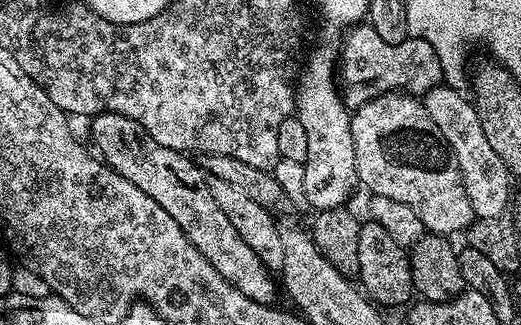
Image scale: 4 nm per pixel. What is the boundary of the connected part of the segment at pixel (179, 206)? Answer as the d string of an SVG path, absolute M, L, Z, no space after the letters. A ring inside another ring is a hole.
M97 113L90 118L91 141L96 145L98 156L103 164L117 171L129 183L133 183L149 199L153 199L187 234L192 247L197 250L211 266L249 299L260 303L270 302L271 285L267 282L267 269L259 262L256 250L248 245L225 219L217 203L207 192L205 173L190 156L178 153L176 149L161 147L156 141L144 135L139 126L120 113Z

